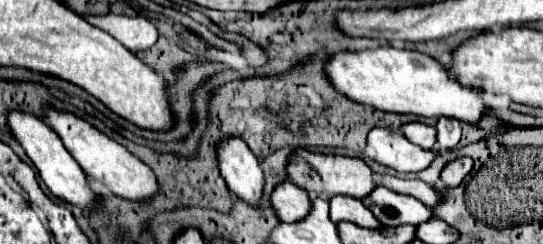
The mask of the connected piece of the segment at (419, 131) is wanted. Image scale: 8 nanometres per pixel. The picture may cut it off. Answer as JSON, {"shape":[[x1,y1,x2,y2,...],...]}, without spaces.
{"shape":[[407,122,407,124,401,124,401,132,403,136,421,146,421,148,433,148,435,146,435,128,429,126,429,124,423,124,423,122]]}

